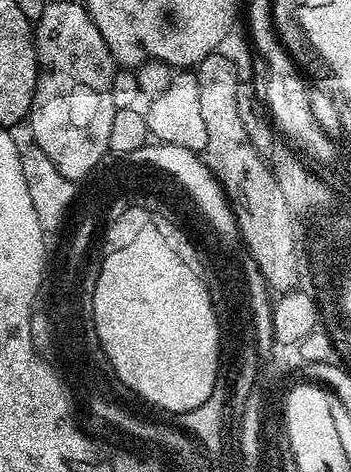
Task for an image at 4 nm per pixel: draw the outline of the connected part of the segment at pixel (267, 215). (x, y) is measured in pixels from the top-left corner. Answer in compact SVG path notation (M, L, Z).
M220 51L212 52L195 68L199 82L199 103L203 105L203 123L207 125L203 161L229 200L244 251L249 252L268 287L277 294L291 292L298 287L297 228L293 225L295 217L287 208L281 185L266 157L257 152L255 146L251 146L251 138L247 138L247 130L243 130L243 118L239 118L237 101L237 68L221 55Z

